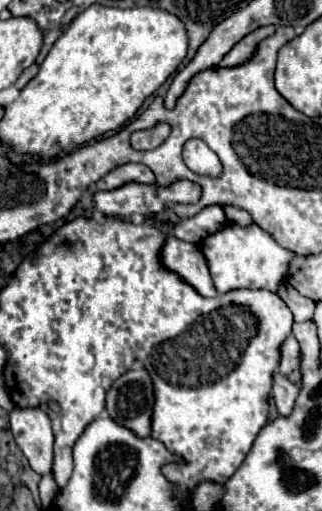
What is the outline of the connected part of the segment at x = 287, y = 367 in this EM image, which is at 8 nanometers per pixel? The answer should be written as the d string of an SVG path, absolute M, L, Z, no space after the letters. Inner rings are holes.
M288 336L286 342L282 344L282 360L280 360L280 368L278 372L284 374L292 384L300 384L302 382L302 372L300 372L300 344L296 342L294 336Z

